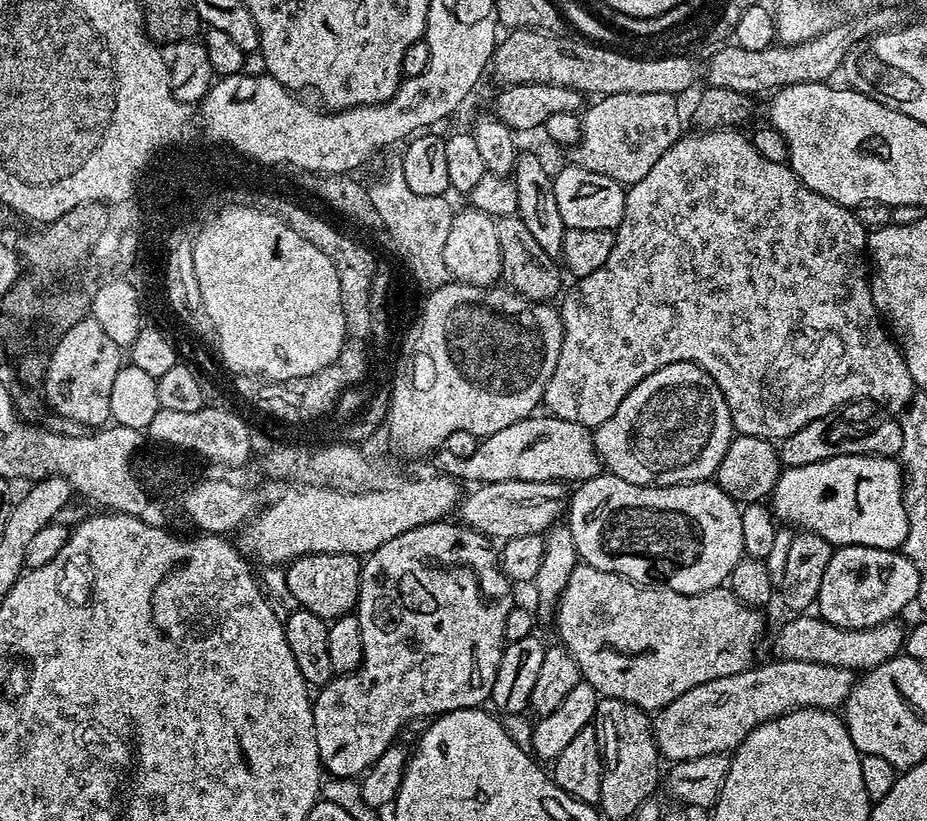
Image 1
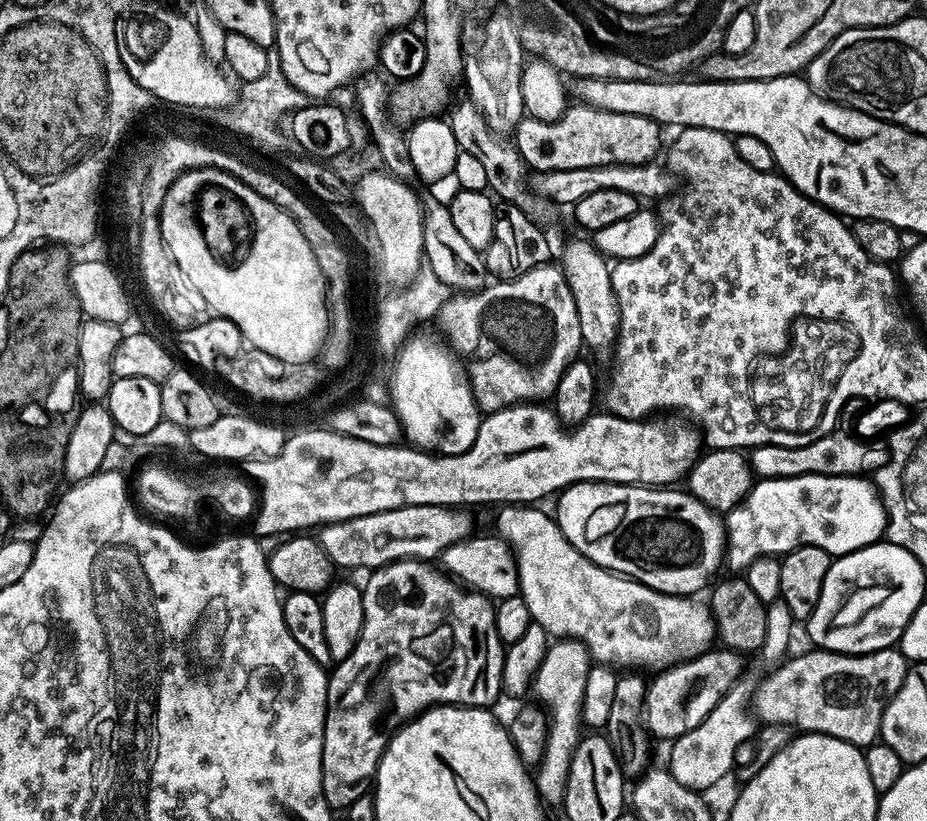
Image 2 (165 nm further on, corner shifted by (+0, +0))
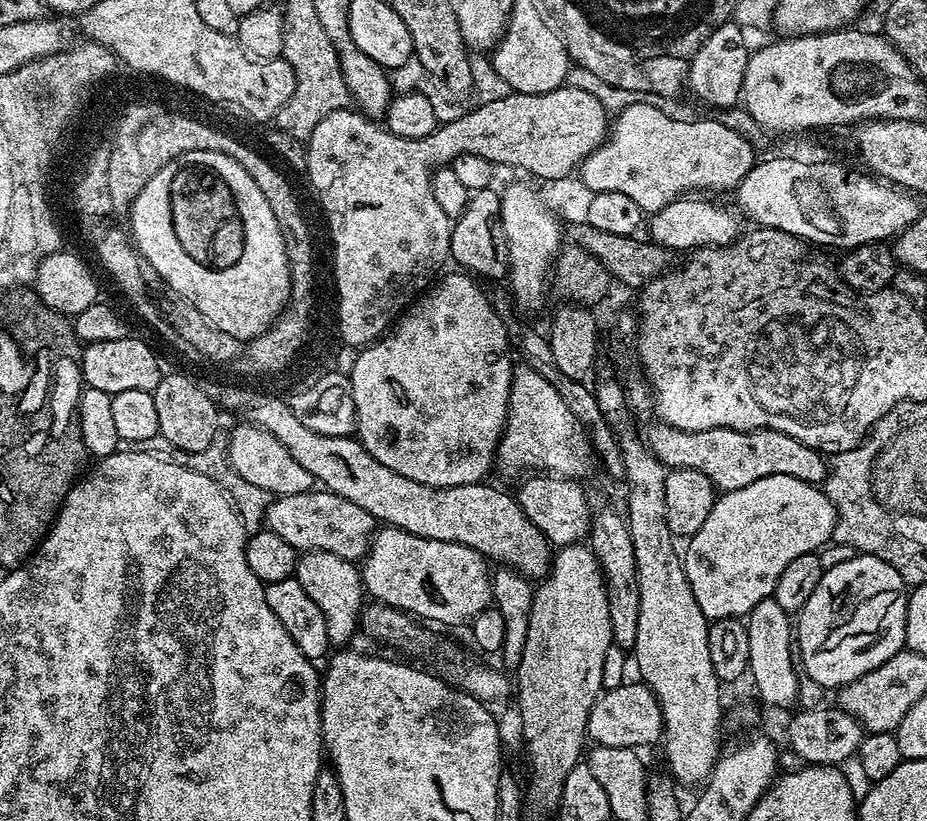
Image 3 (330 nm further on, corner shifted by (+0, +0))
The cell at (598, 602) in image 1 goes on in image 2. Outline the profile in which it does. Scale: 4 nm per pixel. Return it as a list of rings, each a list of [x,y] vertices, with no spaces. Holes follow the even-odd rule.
[[[504,506],[499,509],[496,516],[496,528],[500,539],[508,541],[508,547],[516,559],[516,574],[520,583],[519,595],[526,602],[526,610],[530,610],[532,623],[542,626],[544,631],[552,638],[567,638],[577,640],[586,646],[589,657],[596,664],[607,664],[616,670],[644,670],[640,668],[652,668],[651,670],[663,670],[672,667],[673,664],[683,664],[686,660],[693,660],[713,647],[717,639],[716,623],[712,617],[711,607],[707,603],[699,604],[699,599],[691,596],[667,596],[665,592],[655,592],[650,586],[646,586],[637,580],[631,580],[629,576],[617,576],[614,572],[607,572],[598,567],[590,558],[586,558],[572,545],[562,534],[562,530],[556,525],[555,519],[548,516],[540,509],[540,506]]]

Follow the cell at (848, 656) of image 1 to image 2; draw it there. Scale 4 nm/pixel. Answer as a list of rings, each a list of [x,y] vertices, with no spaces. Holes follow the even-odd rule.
[[[709,650],[700,656],[695,656],[693,660],[686,660],[683,664],[673,664],[670,668],[657,671],[653,680],[647,681],[644,690],[644,702],[642,705],[642,724],[646,729],[649,737],[665,742],[677,740],[682,734],[686,734],[690,730],[694,730],[694,726],[698,726],[706,718],[706,714],[710,714],[710,710],[714,710],[714,706],[718,704],[720,699],[726,695],[729,688],[741,679],[744,668],[741,653],[729,652],[727,650]]]

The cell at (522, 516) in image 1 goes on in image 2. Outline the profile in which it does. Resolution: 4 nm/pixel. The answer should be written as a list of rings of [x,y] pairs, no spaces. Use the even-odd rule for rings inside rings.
[[[404,504],[398,510],[382,510],[378,514],[366,514],[358,518],[350,518],[342,522],[323,525],[319,529],[318,539],[322,550],[337,569],[340,568],[364,568],[371,570],[381,568],[395,560],[426,560],[435,561],[454,542],[462,542],[473,535],[471,511],[463,507],[447,508],[446,506],[414,506]]]

